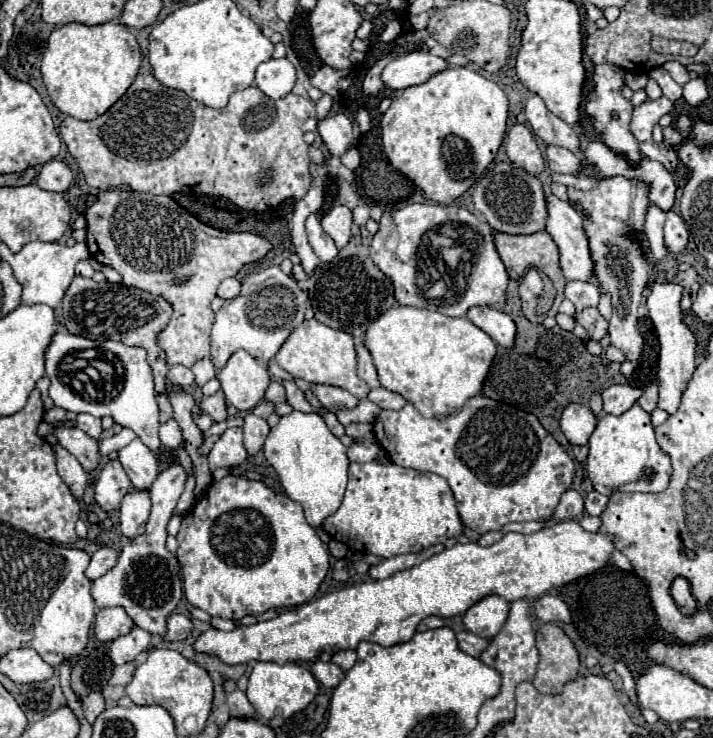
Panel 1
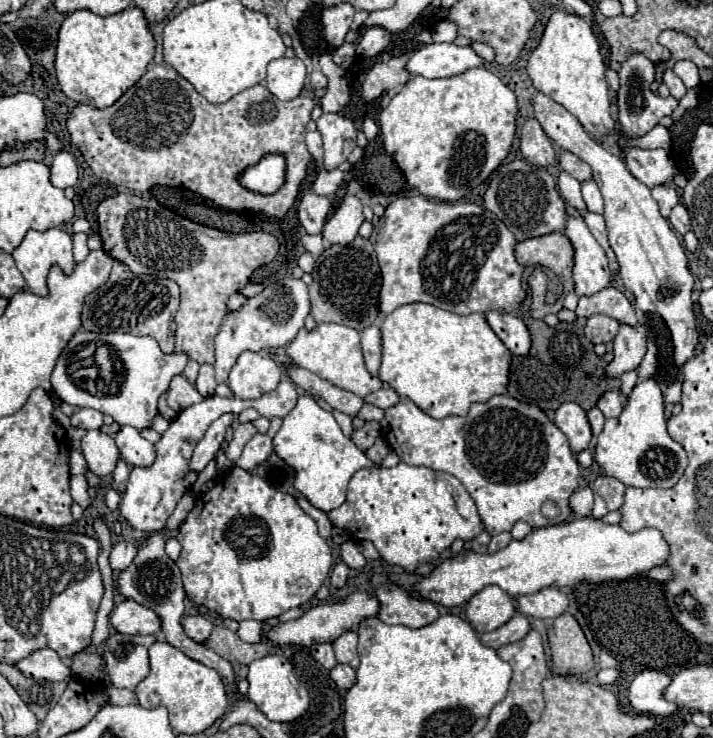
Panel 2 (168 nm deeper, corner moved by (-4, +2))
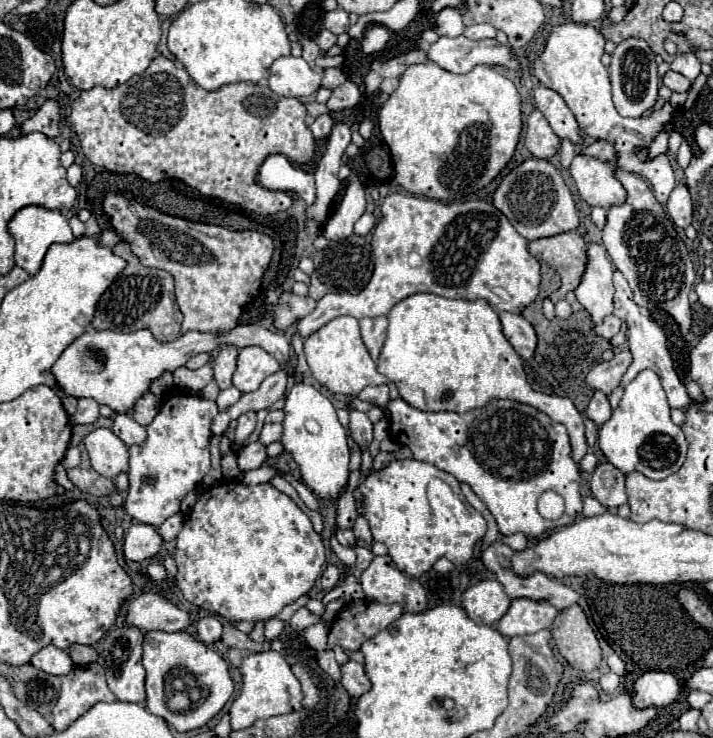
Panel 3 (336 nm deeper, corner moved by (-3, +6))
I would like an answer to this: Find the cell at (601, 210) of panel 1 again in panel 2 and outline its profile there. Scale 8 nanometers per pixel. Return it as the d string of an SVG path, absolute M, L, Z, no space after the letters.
M620 326L618 336L614 338L614 360L604 368L606 378L620 378L622 374L636 370L646 352L646 330Z

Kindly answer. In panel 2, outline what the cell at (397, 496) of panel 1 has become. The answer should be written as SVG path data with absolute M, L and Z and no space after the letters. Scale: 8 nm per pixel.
M400 462L394 468L362 468L348 484L346 502L328 512L334 526L348 532L354 542L374 542L380 556L406 572L420 564L438 560L454 540L472 540L484 530L476 506L466 488L446 472L408 466Z

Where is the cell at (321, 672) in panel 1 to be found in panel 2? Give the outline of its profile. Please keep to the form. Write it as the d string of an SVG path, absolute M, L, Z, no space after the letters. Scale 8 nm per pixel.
M338 664L332 672L330 672L330 678L336 682L338 688L342 690L348 690L356 684L356 670L346 666L346 664Z

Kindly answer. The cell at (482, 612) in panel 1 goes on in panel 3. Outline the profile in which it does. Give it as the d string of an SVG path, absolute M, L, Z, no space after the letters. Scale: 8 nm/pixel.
M489 578L467 588L461 604L475 624L493 626L505 616L507 608L511 606L511 600L505 596L503 586L499 582Z

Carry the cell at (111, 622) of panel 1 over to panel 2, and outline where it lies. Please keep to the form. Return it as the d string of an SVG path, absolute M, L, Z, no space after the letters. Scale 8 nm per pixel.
M124 600L110 614L112 626L120 634L154 634L162 632L158 614L152 608L146 608L134 600Z

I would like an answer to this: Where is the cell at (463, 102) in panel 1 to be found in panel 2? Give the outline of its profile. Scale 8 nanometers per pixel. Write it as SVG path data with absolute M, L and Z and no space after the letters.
M472 68L464 74L438 80L414 74L380 112L378 126L386 152L394 158L412 188L426 198L456 202L480 186L508 156L516 136L516 114L518 106L514 92L490 70Z

